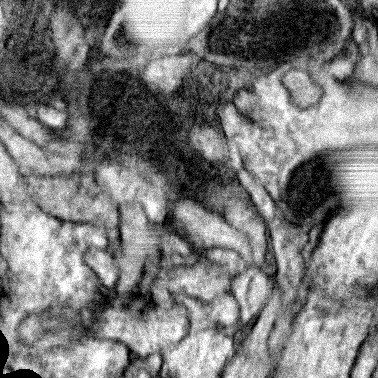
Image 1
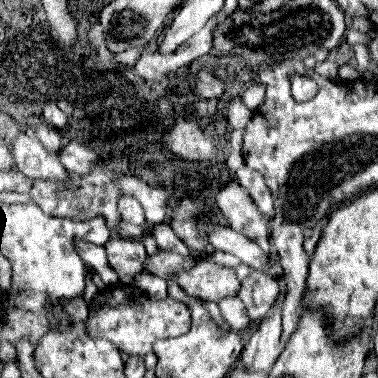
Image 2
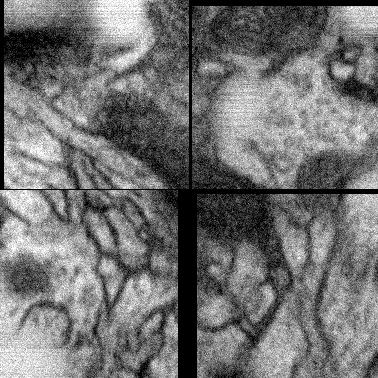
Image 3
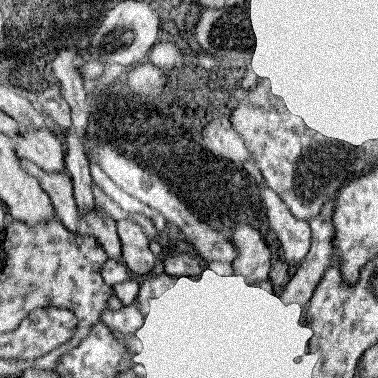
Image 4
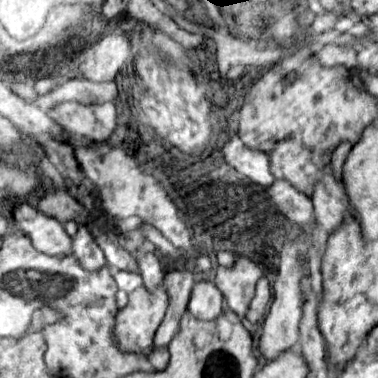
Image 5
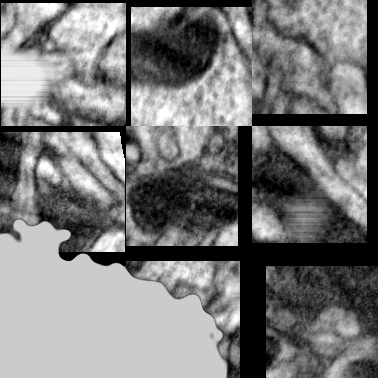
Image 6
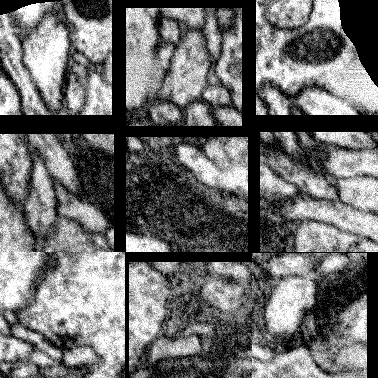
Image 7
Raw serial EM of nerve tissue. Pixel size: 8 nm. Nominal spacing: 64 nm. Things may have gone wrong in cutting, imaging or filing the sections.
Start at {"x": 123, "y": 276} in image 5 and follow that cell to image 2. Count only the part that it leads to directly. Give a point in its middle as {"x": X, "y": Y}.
{"x": 95, "y": 257}

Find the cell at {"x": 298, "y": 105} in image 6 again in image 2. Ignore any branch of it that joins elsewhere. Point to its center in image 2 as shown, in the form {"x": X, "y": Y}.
{"x": 77, "y": 158}

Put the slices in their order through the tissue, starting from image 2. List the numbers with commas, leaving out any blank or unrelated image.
2, 1, 6, 4, 3, 7, 5

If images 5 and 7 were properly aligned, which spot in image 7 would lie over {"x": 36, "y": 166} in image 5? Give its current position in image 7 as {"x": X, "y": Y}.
{"x": 349, "y": 177}

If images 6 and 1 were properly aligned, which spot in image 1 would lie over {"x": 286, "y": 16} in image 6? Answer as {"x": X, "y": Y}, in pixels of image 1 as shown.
{"x": 90, "y": 245}

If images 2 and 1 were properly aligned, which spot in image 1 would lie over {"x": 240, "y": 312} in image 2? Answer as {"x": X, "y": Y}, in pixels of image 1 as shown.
{"x": 234, "y": 314}

